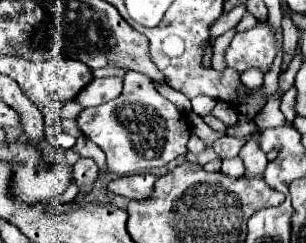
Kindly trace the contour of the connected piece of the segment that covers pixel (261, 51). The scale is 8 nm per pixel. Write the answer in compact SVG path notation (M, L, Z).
M264 20L250 30L238 32L226 50L224 60L228 68L234 68L238 72L260 68L266 74L270 72L276 54L278 48L274 38L274 28L268 24L268 20Z

